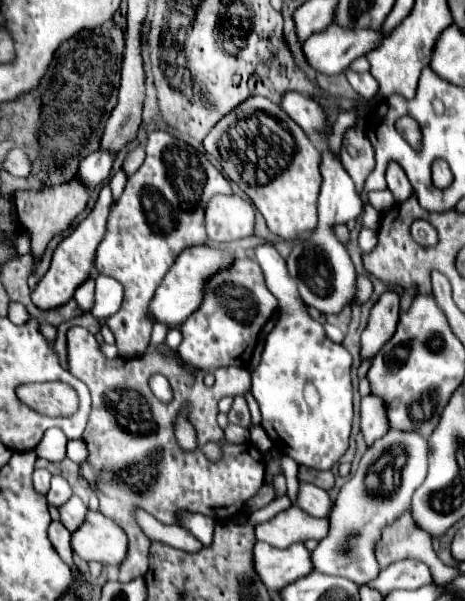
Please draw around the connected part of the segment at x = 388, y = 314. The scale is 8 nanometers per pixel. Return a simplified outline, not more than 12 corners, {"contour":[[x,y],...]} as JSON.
{"contour":[[400,297],[374,303],[360,339],[360,361],[372,359],[394,335]]}

